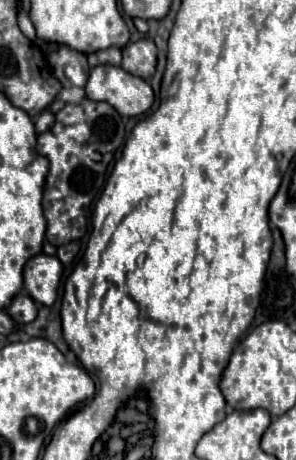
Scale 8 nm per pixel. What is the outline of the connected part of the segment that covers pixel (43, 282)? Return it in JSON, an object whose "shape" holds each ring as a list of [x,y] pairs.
{"shape":[[[38,254],[30,258],[24,266],[24,288],[36,302],[52,306],[58,296],[60,274],[62,274],[62,264],[56,256]]]}

